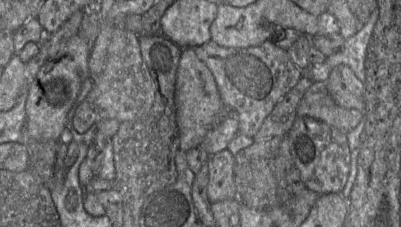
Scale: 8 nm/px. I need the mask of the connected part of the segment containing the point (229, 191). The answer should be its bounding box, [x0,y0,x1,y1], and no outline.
[207,149,236,203]

